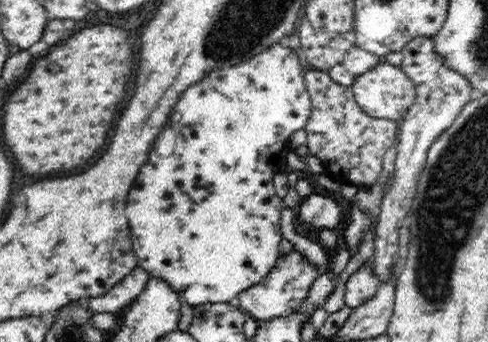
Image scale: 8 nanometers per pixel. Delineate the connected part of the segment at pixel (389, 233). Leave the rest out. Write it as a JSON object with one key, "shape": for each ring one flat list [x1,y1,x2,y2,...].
{"shape":[[415,37,403,49,400,68,413,82,416,89,415,101,409,106,405,115,398,121,398,137,396,140,395,171,390,187,384,192,381,213,377,219,377,235,375,235,375,255,373,269,380,281,385,281,401,257,399,245,399,228,408,223,413,199,417,191,417,183,424,171,427,153,431,145,455,123,459,113,471,101,471,84,466,77,451,71,434,54,431,37]]}

